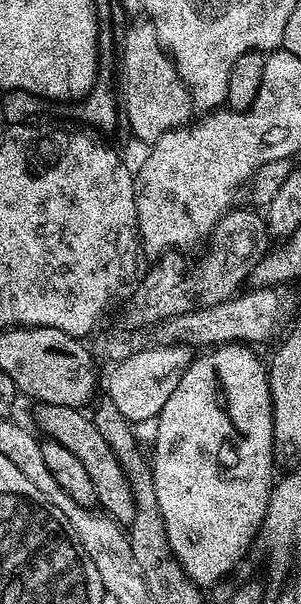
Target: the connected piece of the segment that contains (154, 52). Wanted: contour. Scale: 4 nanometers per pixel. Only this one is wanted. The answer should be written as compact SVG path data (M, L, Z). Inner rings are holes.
M135 18L135 23L127 29L126 35L120 39L120 99L124 104L124 123L130 126L130 131L145 145L152 145L164 133L177 127L185 127L191 122L194 102L190 100L190 90L186 82L178 76L174 62L170 60L166 50L156 37L156 29L145 18Z

